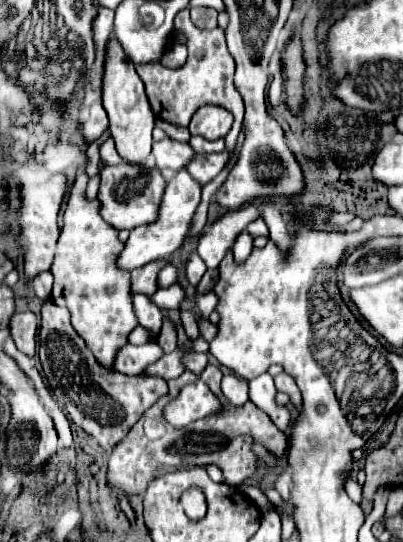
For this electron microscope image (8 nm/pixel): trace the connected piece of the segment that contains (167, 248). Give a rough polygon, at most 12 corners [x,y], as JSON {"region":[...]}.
{"region":[[186,170],[166,186],[158,220],[130,230],[116,266],[132,272],[186,240],[202,186]]}

